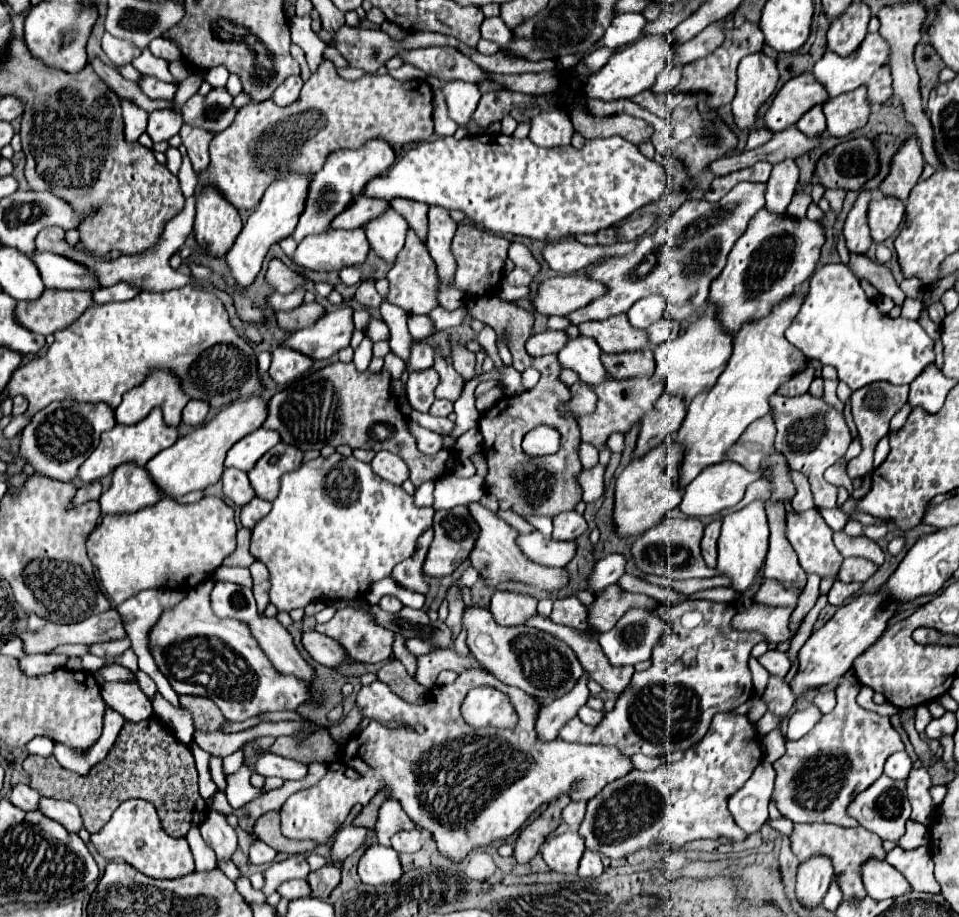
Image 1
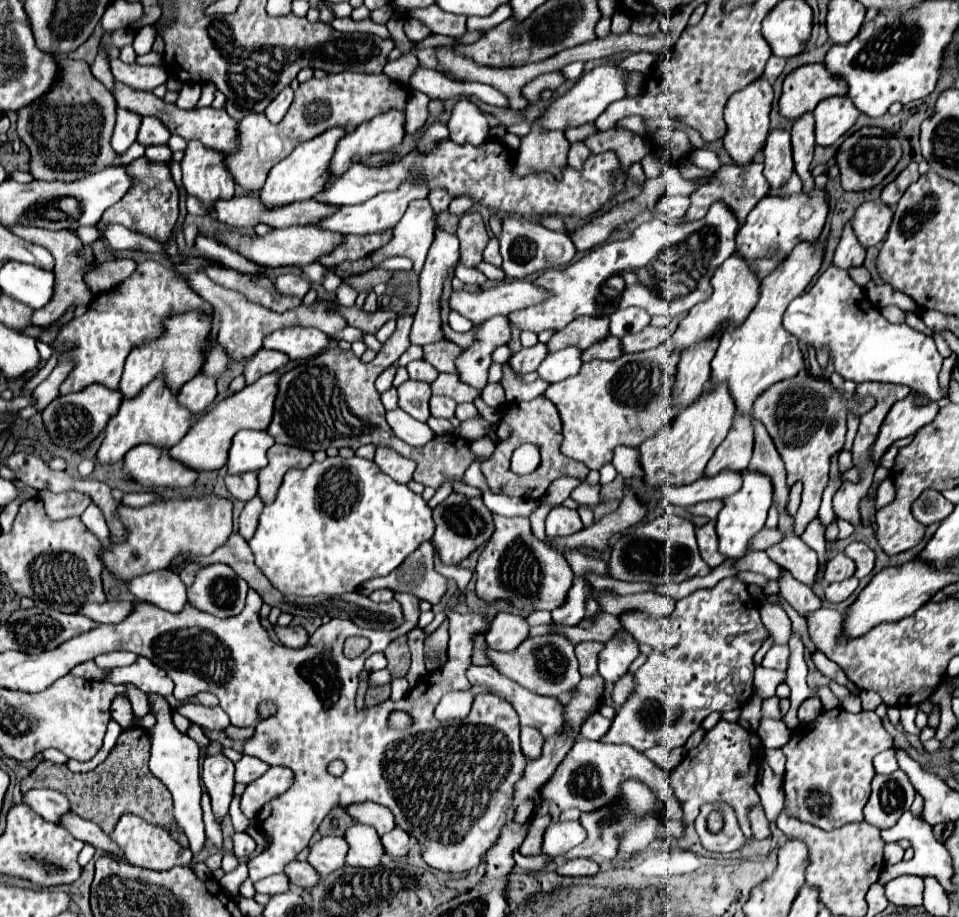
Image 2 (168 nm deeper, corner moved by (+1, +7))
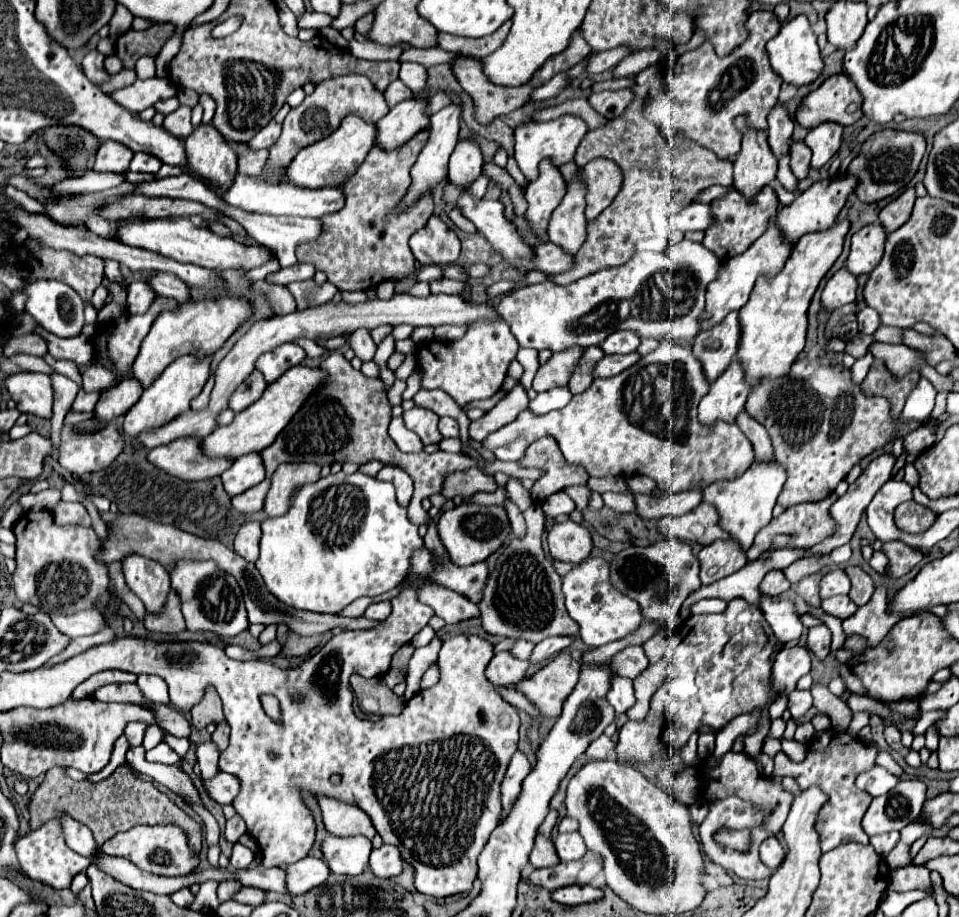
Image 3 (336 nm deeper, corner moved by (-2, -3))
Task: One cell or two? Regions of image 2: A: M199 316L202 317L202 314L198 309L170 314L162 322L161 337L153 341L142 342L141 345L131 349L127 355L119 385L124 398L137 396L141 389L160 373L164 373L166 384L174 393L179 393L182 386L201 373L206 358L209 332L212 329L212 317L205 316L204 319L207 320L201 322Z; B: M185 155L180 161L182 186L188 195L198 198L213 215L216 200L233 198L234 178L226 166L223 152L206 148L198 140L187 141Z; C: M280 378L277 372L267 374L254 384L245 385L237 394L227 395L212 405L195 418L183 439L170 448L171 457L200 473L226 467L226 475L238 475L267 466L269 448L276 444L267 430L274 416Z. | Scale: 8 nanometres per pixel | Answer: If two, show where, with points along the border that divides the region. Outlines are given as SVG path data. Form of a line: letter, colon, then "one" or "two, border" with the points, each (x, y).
A: one
B: one
C: two, border (266, 431), (243, 428), (231, 441), (227, 452), (226, 466)

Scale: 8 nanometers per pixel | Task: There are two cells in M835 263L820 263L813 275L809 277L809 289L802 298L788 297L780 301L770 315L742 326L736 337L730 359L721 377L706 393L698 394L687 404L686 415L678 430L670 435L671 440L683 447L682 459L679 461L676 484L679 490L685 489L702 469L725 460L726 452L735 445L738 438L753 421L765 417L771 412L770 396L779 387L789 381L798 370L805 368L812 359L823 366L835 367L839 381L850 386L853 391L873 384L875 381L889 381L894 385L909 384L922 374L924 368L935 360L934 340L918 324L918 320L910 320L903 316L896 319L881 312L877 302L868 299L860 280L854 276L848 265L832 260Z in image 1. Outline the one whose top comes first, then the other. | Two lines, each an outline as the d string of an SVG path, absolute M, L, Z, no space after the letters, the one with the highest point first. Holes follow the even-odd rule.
M838 260L832 261L835 263L820 263L809 277L808 293L803 298L802 306L790 327L786 329L786 339L795 348L800 349L808 361L814 359L823 366L835 367L839 381L848 384L852 392L875 381L889 381L894 385L912 383L927 365L933 364L934 340L926 334L918 320L910 320L903 316L894 319L889 314L881 312L877 302L868 299L860 280L854 276L848 265Z
M786 296L770 315L744 324L733 337L732 353L721 377L706 393L698 394L687 404L684 420L678 430L670 435L671 440L683 447L676 476L679 490L685 489L706 466L724 461L726 452L746 432L747 427L771 412L770 396L798 370L805 368L808 362L806 356L785 337L786 329L802 303L802 298Z

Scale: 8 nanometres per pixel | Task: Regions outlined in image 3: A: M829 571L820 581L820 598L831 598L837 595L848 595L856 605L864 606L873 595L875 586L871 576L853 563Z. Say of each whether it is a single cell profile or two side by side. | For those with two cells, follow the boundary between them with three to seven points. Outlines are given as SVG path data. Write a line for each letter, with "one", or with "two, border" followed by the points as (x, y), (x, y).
A: two, border (844, 567), (850, 582), (848, 594)

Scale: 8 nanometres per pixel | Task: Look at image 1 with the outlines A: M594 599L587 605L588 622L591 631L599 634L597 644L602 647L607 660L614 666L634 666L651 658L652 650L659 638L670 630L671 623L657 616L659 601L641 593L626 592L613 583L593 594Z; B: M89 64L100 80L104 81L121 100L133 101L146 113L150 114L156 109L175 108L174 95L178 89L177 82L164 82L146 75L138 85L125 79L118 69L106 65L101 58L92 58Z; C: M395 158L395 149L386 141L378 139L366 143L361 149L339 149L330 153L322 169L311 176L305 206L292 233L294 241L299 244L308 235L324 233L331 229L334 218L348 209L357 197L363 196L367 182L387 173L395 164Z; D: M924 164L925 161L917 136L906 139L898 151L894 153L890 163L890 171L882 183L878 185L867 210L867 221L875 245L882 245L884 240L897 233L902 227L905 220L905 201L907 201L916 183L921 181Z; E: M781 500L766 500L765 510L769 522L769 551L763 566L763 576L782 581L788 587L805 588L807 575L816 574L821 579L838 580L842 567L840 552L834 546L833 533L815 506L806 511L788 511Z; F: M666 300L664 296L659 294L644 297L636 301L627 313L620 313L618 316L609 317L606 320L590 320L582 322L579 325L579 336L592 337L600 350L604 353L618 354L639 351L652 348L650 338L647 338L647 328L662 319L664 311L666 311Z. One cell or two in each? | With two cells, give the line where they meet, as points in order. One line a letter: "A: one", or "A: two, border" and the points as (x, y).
A: two, border (655, 607), (633, 606), (612, 628), (599, 634)
B: two, border (139, 85), (141, 92), (150, 98), (171, 100), (173, 102)
C: one
D: two, border (876, 193), (894, 196), (904, 202)
E: two, border (786, 512), (785, 533), (787, 541), (797, 554), (798, 564), (807, 574)
F: two, border (627, 313), (626, 315), (631, 326), (646, 330)

